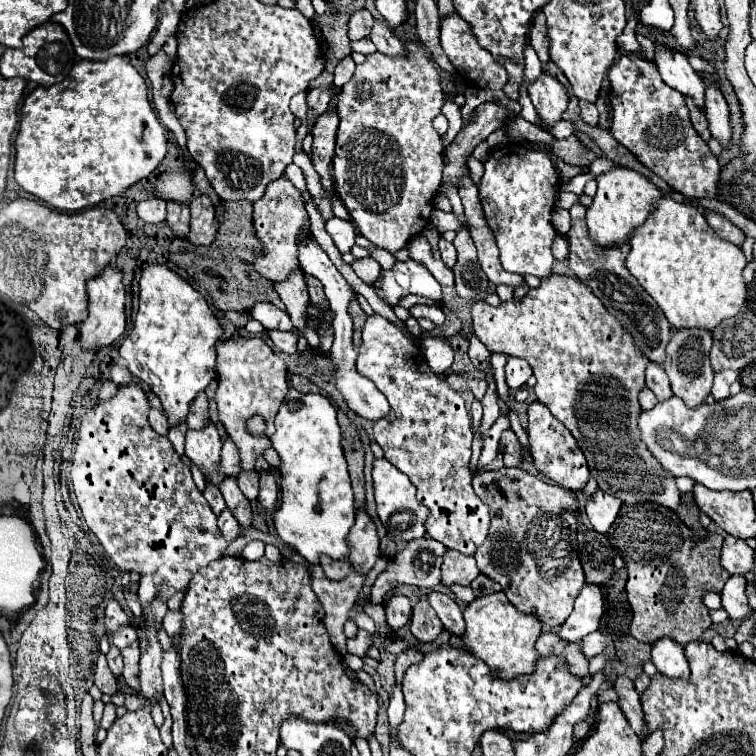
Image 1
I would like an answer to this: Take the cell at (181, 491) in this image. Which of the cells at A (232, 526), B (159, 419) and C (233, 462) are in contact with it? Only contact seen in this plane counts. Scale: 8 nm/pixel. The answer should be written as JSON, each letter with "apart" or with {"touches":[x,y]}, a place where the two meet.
{"A":{"touches":[221,532]},"B":{"touches":[151,426]},"C":"apart"}

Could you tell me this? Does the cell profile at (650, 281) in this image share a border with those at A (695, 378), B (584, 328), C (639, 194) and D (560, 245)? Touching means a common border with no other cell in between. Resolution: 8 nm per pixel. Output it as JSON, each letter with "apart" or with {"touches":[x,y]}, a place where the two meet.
{"A":{"touches":[693,328]},"B":"apart","C":{"touches":[647,218]},"D":"apart"}

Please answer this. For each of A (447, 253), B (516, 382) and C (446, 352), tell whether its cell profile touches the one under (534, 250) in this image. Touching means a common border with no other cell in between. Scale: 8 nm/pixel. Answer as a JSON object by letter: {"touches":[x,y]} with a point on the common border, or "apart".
{"A":"apart","B":"apart","C":"apart"}

